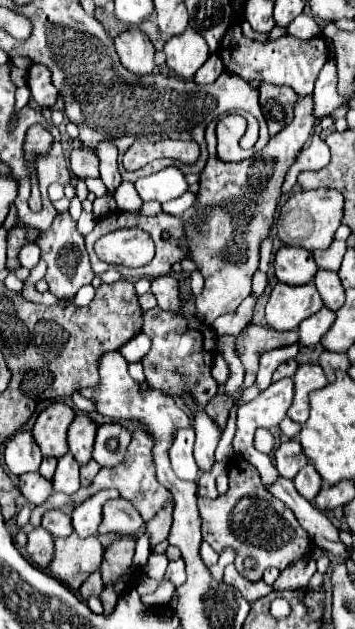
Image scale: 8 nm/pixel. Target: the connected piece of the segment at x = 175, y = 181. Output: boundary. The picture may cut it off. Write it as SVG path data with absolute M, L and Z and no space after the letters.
M177 165L165 167L163 171L153 173L149 177L141 177L135 183L135 189L143 201L153 199L159 203L165 203L165 201L171 201L171 199L183 195L187 191L187 187L189 185L185 181L185 173Z

